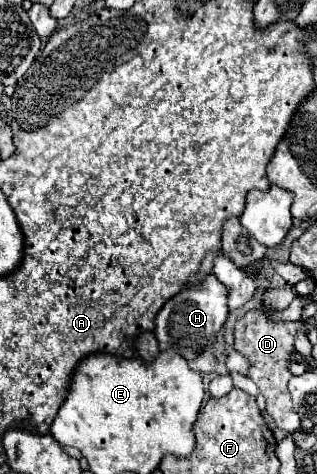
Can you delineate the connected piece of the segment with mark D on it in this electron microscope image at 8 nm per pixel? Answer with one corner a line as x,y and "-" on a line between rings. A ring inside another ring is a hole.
259,307
253,309
249,313
245,313
233,331
235,337
235,351
239,351
247,361
249,361
249,371
247,377
261,389
265,401
267,401
267,413
273,417
275,425
285,429
285,431
299,431
299,415
293,411
291,407
291,395
287,391
287,383
291,379
289,373
289,363
291,363
291,355
295,353
293,347
293,337
297,333
297,329
301,327
299,321
295,323
275,323
273,319
275,309
271,307

